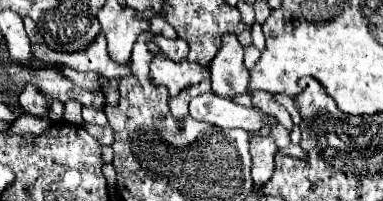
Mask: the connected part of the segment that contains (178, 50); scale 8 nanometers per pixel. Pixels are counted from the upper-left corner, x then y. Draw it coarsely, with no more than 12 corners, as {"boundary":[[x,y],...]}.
{"boundary":[[160,38],[160,50],[174,62],[188,56],[188,44]]}

